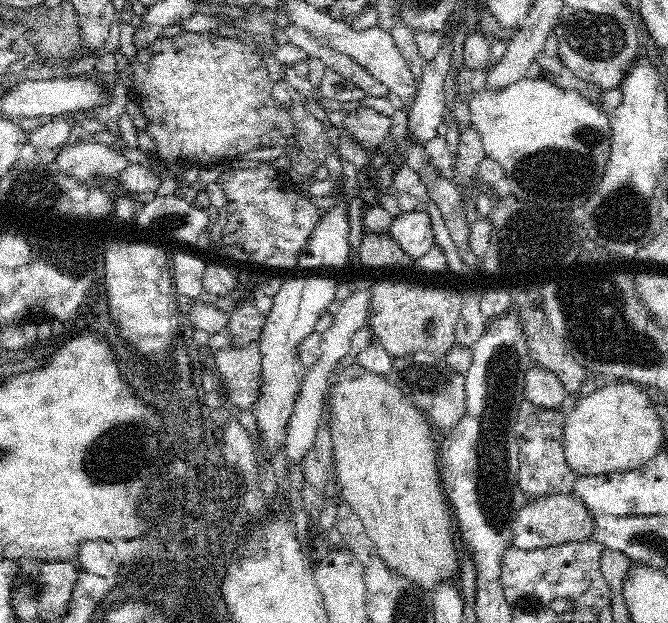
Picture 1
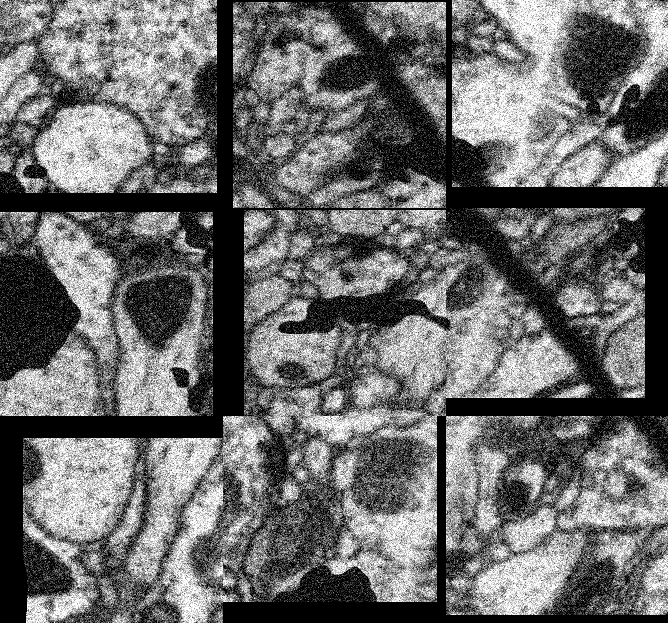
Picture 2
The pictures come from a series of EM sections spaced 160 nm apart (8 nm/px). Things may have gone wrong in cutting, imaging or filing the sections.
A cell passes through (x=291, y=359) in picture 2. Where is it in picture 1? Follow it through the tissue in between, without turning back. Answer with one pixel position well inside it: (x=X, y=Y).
(x=412, y=310)

